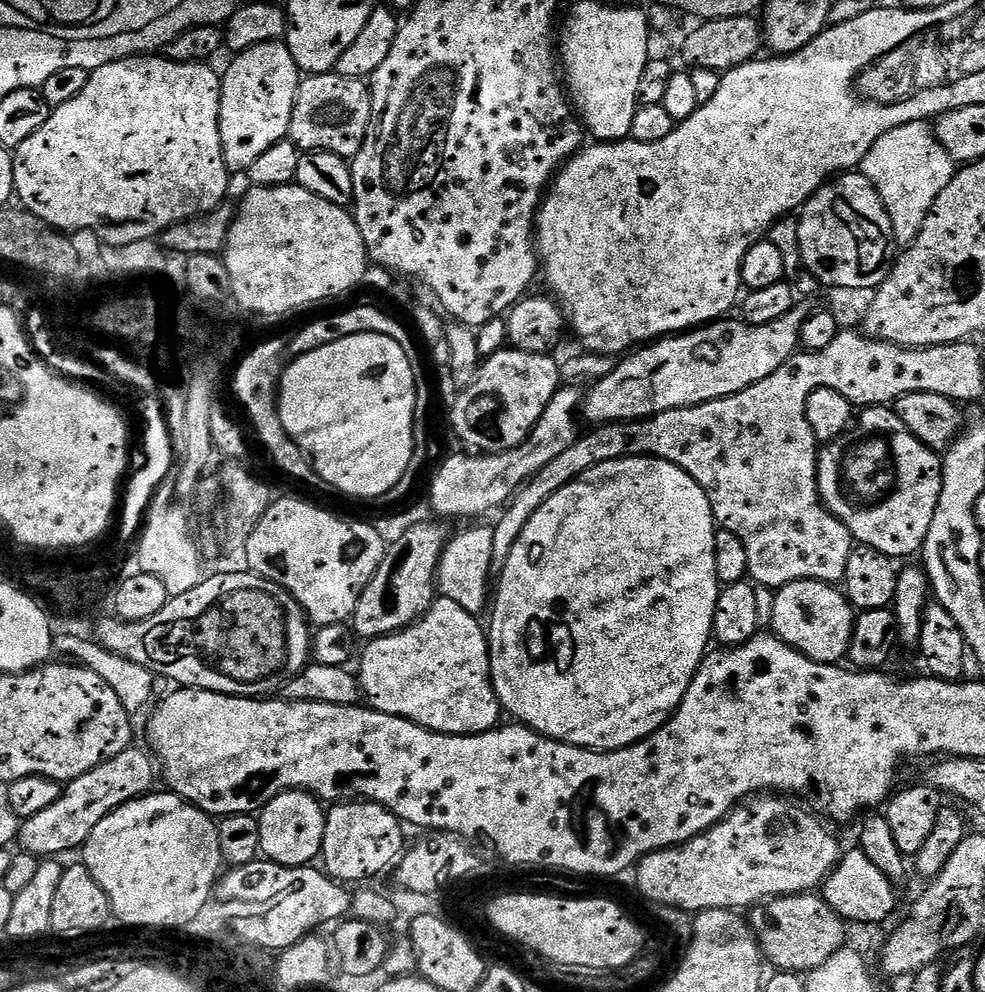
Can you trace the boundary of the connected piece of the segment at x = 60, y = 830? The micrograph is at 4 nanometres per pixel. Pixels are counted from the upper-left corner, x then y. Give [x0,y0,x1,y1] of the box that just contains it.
[19,746,158,858]

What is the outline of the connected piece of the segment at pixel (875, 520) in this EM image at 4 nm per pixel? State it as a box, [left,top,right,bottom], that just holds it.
[816,406,942,558]

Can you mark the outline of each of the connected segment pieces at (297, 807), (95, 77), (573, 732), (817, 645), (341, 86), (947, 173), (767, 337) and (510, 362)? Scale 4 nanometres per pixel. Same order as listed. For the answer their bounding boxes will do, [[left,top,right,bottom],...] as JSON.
[[259,790,326,868],[12,54,230,247],[487,458,722,752],[770,580,854,664],[288,71,373,158],[858,120,958,246],[582,306,809,426],[452,346,562,454]]

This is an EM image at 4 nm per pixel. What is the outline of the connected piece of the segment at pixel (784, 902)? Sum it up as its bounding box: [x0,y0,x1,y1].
[750,894,846,972]

